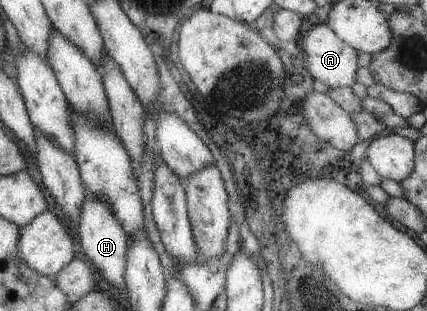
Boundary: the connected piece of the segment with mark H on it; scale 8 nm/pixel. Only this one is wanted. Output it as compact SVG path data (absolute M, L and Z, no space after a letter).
M87 195L82 205L82 219L78 229L80 245L84 255L98 269L104 281L108 281L110 287L116 289L127 289L126 270L128 269L128 233L122 229L120 221L116 219L114 211L110 209L110 203L106 199Z

